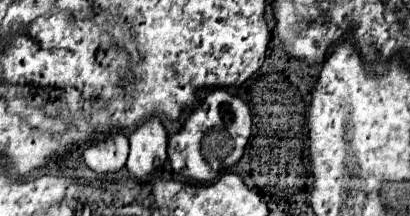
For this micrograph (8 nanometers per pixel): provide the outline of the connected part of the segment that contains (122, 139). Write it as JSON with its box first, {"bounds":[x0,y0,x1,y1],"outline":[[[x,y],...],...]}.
{"bounds":[84,131,128,175],"outline":[[[122,131],[112,133],[96,143],[84,147],[84,161],[86,165],[96,171],[98,175],[118,173],[126,165],[128,157],[128,139]]]}

